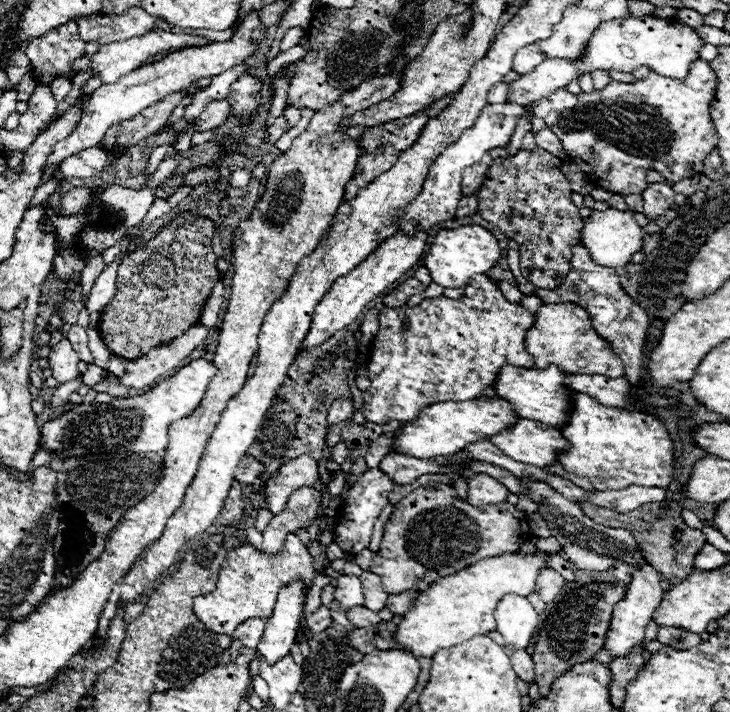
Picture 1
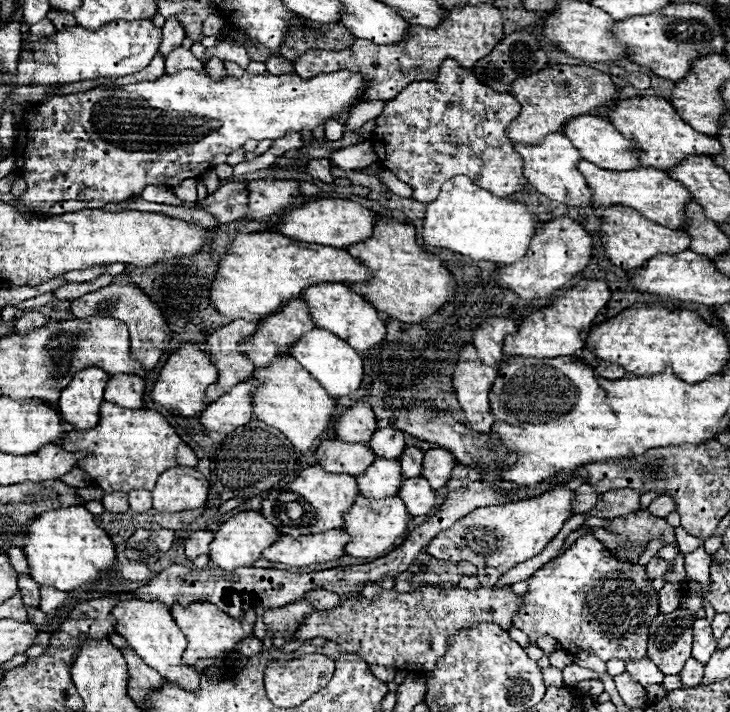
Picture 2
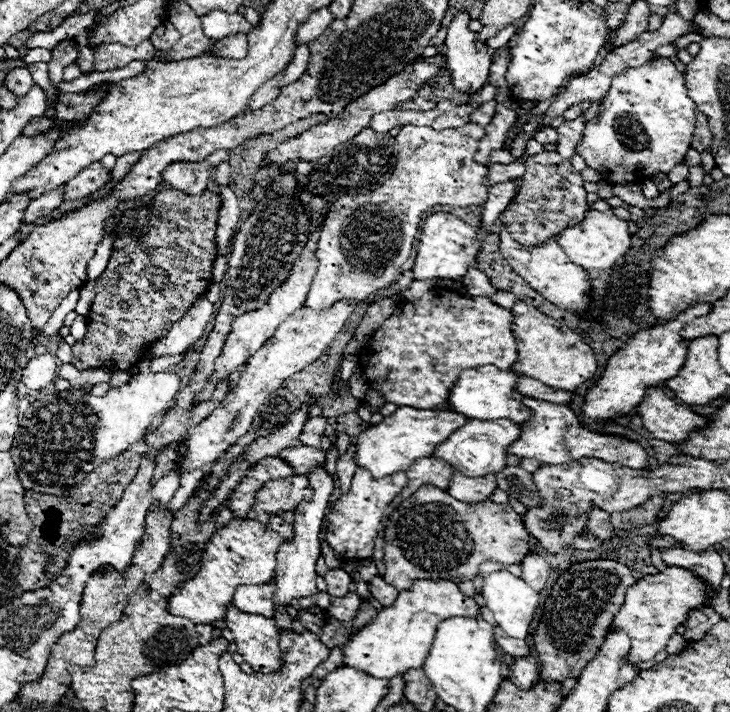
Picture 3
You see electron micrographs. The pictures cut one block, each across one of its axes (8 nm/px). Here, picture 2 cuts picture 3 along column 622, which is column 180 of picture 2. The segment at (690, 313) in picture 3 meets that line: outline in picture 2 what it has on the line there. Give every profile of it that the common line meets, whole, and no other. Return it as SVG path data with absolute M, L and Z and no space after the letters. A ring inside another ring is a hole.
M186 342L180 348L176 348L170 354L170 358L166 360L166 364L164 364L164 368L162 368L152 392L150 392L150 398L168 410L174 410L178 416L198 418L206 408L204 392L212 382L216 382L216 378L218 378L218 372L212 366L210 358L196 344Z

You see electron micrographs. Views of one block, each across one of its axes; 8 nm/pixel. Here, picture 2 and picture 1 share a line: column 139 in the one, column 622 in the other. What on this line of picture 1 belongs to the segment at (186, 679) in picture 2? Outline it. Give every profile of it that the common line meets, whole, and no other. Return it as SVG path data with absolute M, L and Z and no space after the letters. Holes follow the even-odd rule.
M650 564L636 566L636 570L632 572L632 582L626 588L624 600L620 600L620 604L614 606L614 620L610 622L610 636L606 636L606 648L614 656L624 656L624 654L628 654L630 648L634 648L638 642L642 642L644 630L646 630L648 622L652 620L652 614L658 608L662 594L664 594L664 590L660 588L660 574Z

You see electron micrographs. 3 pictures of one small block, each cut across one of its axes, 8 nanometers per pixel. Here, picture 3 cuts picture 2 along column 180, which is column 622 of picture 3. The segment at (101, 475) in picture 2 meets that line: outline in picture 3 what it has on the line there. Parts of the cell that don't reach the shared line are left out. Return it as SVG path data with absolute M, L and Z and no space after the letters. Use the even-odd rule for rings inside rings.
M526 398L522 402L532 410L532 418L520 426L522 436L514 444L510 444L510 448L506 450L508 454L516 454L520 458L534 458L542 464L544 462L546 464L570 464L578 458L594 456L604 462L618 462L634 470L648 468L648 456L642 446L624 438L588 432L568 404L558 406L558 404L546 404L544 400L526 400Z

